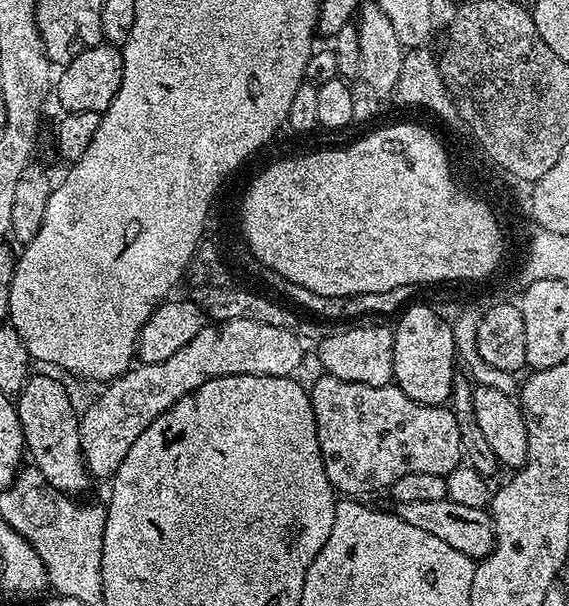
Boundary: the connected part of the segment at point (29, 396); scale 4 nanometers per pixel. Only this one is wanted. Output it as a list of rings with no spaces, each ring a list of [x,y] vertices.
[[[34,374],[17,392],[16,407],[20,430],[26,443],[25,451],[34,467],[56,490],[70,497],[78,498],[81,492],[88,491],[92,477],[80,450],[80,412],[79,409],[74,409],[74,400],[70,397],[69,390],[54,376]]]

